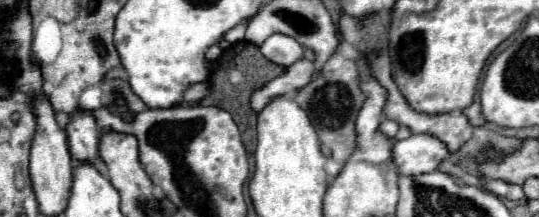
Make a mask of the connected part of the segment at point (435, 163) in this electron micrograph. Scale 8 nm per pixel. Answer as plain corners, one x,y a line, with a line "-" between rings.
424,133
410,135
404,141
396,141
392,153
394,153
394,163
398,165
398,173
402,175
432,173
440,167
444,159
452,155
446,143

